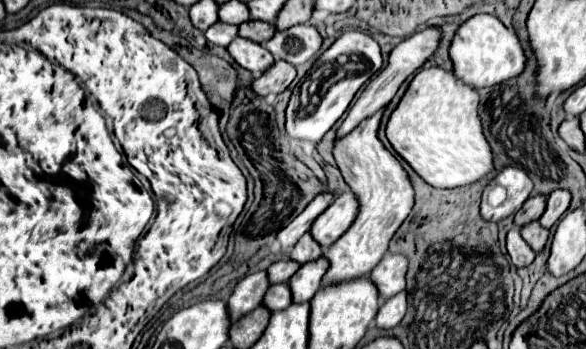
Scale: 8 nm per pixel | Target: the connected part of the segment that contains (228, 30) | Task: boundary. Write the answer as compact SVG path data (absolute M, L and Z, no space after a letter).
M216 23L212 25L212 29L208 29L206 33L206 39L212 41L214 45L222 45L222 47L228 47L236 37L238 37L238 27L234 25L226 25L226 23Z

